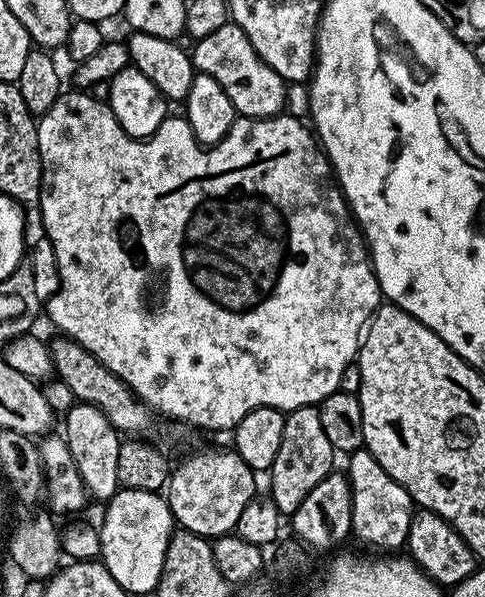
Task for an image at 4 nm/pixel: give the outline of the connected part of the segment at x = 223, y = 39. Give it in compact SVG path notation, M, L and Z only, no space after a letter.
M230 21L223 29L215 29L208 37L196 40L192 44L191 54L194 68L207 77L215 77L223 85L231 105L235 105L238 116L247 119L269 119L280 115L287 107L287 84L255 53L247 33L239 25Z

